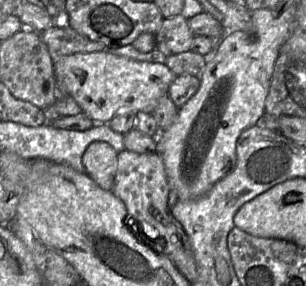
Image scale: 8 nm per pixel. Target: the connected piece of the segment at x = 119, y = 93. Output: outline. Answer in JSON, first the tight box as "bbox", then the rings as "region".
{"bbox":[54,51,176,123],"region":[[[110,51],[76,53],[61,56],[54,61],[55,77],[58,91],[72,97],[82,112],[95,123],[106,123],[118,113],[140,111],[153,113],[158,100],[167,95],[170,84],[176,75],[165,64],[138,61],[118,56]]]}

